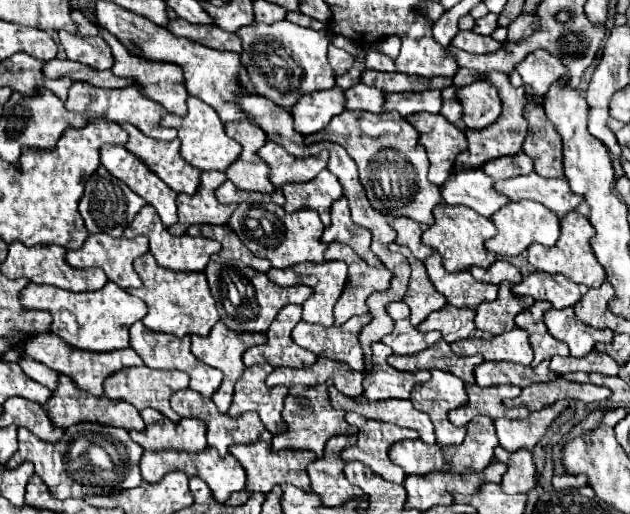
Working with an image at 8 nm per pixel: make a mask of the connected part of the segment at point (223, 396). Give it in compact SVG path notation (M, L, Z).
M217 322L211 330L209 336L191 336L191 352L195 354L195 358L199 358L201 362L213 366L213 368L219 368L223 372L223 382L221 382L221 388L215 392L213 396L213 402L215 406L221 410L221 412L227 412L229 406L231 406L231 400L233 400L233 386L235 382L241 378L243 370L245 370L245 364L241 360L243 352L255 344L265 344L267 342L267 336L265 334L249 334L249 332L233 332L229 330L223 322Z

